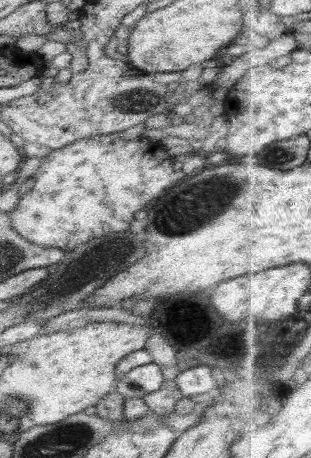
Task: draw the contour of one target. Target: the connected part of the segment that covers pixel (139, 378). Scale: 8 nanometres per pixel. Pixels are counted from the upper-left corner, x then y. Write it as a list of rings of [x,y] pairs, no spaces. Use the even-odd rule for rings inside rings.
[[[151,361],[130,369],[121,380],[116,381],[116,391],[124,398],[145,397],[147,393],[157,391],[164,382],[162,367]]]

